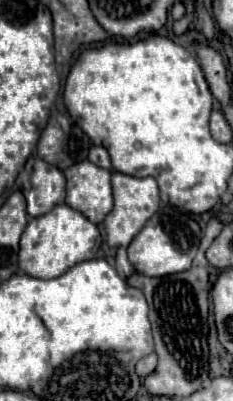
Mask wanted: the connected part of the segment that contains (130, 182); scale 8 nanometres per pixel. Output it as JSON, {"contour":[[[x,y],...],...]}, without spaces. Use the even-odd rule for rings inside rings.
{"contour":[[[113,172],[111,184],[113,184],[115,204],[113,204],[113,210],[105,218],[107,244],[111,248],[119,248],[119,246],[125,248],[133,240],[133,236],[137,236],[137,232],[147,224],[147,220],[157,212],[159,188],[153,178],[135,178],[135,176],[127,176],[121,172]]]}

